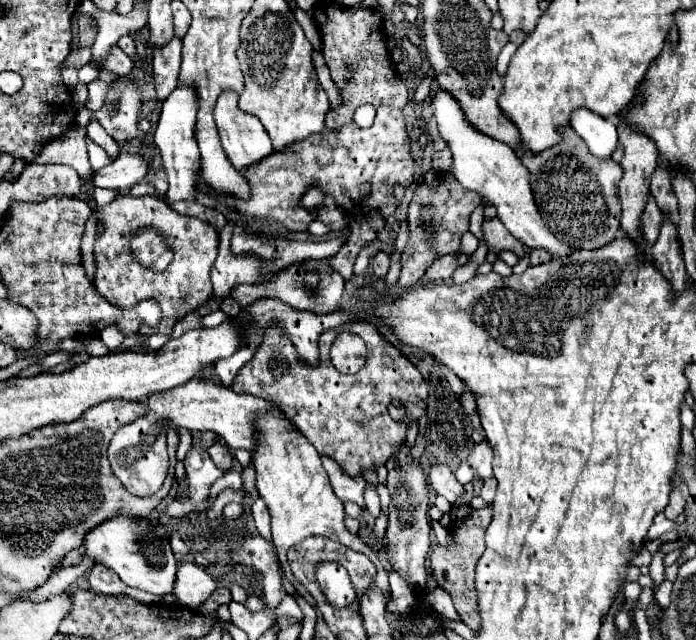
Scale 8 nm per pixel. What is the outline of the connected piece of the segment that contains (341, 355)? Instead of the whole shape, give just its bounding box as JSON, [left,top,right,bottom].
[331,333,365,373]

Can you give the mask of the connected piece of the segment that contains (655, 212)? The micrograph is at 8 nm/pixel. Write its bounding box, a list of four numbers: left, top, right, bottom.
[641,195,663,245]

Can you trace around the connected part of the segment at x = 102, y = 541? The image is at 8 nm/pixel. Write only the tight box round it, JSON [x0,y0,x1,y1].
[85,517,177,597]

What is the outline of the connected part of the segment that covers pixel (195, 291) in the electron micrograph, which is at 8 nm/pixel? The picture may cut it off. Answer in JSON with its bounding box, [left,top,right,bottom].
[95,195,219,335]

